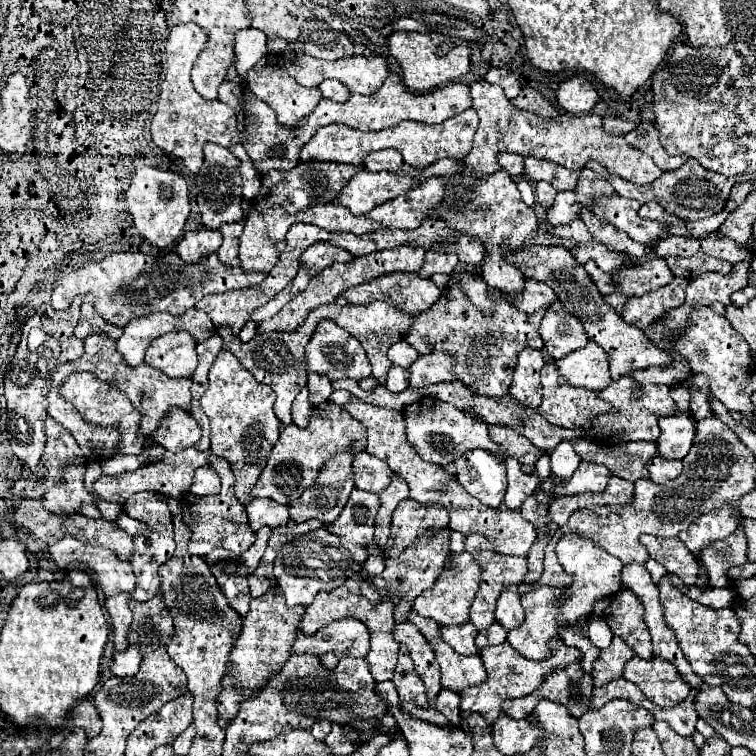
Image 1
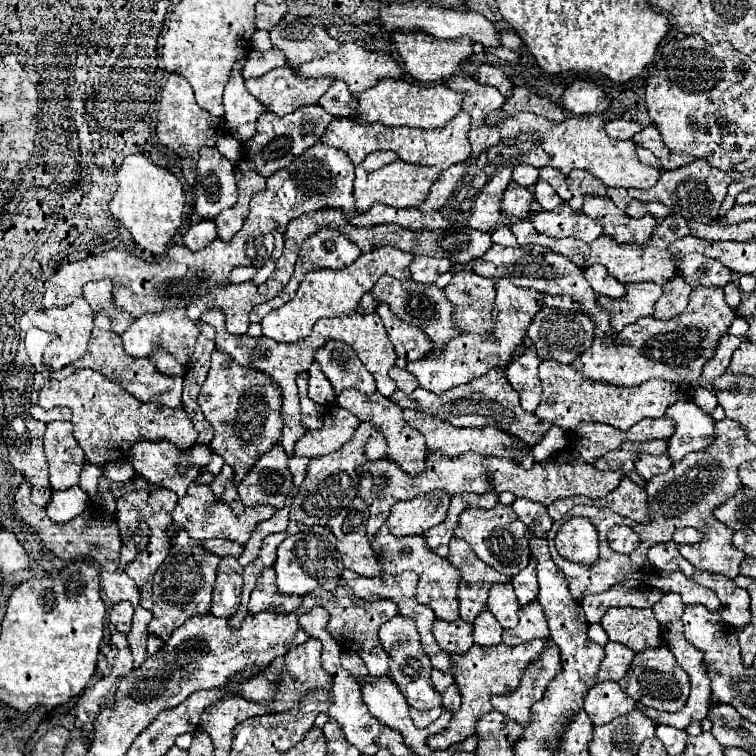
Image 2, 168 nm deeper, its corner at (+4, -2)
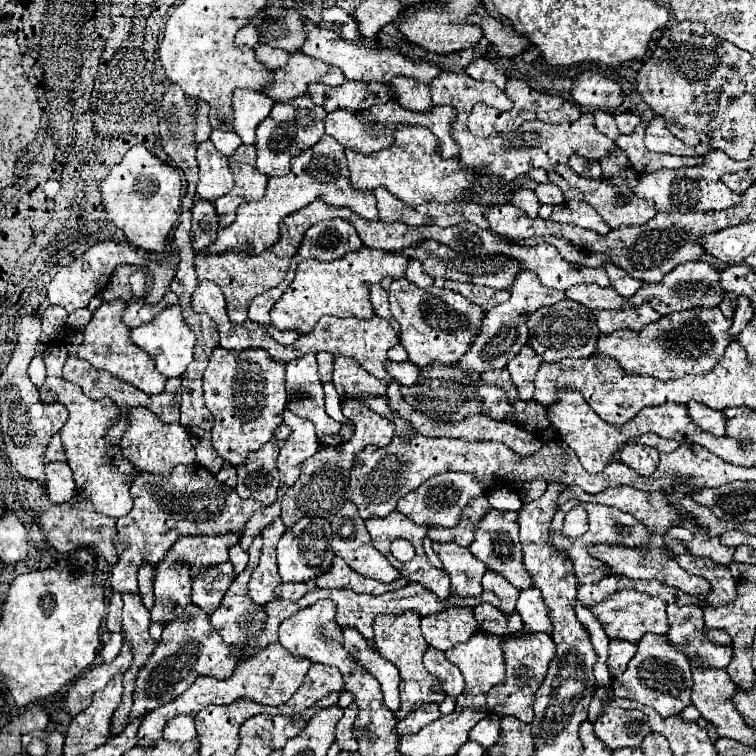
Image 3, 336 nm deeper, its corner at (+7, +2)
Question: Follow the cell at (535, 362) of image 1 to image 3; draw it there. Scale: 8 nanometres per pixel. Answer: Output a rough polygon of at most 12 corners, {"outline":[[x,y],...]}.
{"outline":[[530,345],[506,365],[522,401],[532,399],[542,359]]}

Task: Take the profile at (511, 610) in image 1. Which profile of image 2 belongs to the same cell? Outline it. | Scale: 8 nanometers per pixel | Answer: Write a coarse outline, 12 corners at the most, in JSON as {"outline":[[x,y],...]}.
{"outline":[[511,583],[493,585],[489,611],[503,629],[517,625],[519,601]]}

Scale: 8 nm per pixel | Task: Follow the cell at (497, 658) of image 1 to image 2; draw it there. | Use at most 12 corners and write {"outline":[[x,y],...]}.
{"outline":[[547,639],[451,655],[461,709],[431,749],[475,733],[493,693],[513,693]]}

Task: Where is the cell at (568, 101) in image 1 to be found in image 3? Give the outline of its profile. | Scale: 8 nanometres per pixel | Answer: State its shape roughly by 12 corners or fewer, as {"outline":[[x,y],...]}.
{"outline":[[598,71],[574,81],[572,101],[610,111],[622,103],[616,81]]}

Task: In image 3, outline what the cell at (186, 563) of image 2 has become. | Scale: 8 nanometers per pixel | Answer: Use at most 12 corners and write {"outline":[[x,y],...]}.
{"outline":[[240,533],[180,537],[156,565],[152,621],[190,603],[194,575],[228,561]]}

